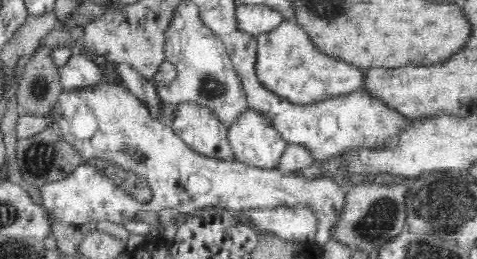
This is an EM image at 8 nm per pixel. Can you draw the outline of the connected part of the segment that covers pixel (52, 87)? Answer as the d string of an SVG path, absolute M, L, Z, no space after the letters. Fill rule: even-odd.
M42 40L28 58L17 88L22 113L44 115L64 93L60 69L54 64L54 48Z

